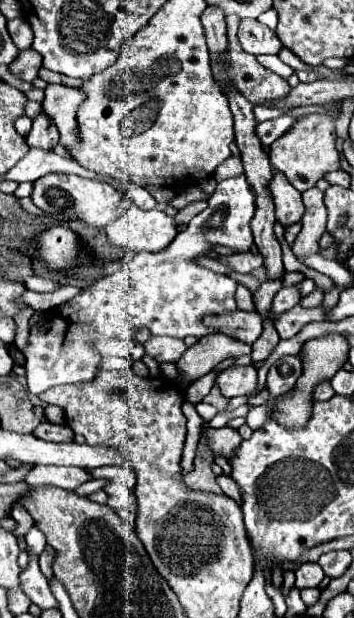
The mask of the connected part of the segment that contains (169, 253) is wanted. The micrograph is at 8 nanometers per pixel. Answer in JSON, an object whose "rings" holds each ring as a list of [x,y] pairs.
{"rings":[[[236,175],[218,183],[208,199],[208,209],[198,213],[188,227],[176,235],[164,253],[136,253],[122,269],[92,283],[92,287],[62,307],[50,313],[50,329],[46,333],[32,333],[28,337],[26,379],[28,391],[40,395],[42,391],[62,385],[90,381],[98,373],[100,355],[92,347],[96,339],[134,339],[136,329],[148,327],[152,335],[166,335],[184,339],[186,335],[204,337],[212,329],[204,327],[202,315],[234,311],[236,281],[212,273],[210,269],[194,265],[194,259],[208,253],[210,245],[226,245],[234,253],[246,253],[254,245],[250,229],[252,215],[256,213],[256,195],[246,175]]]}

